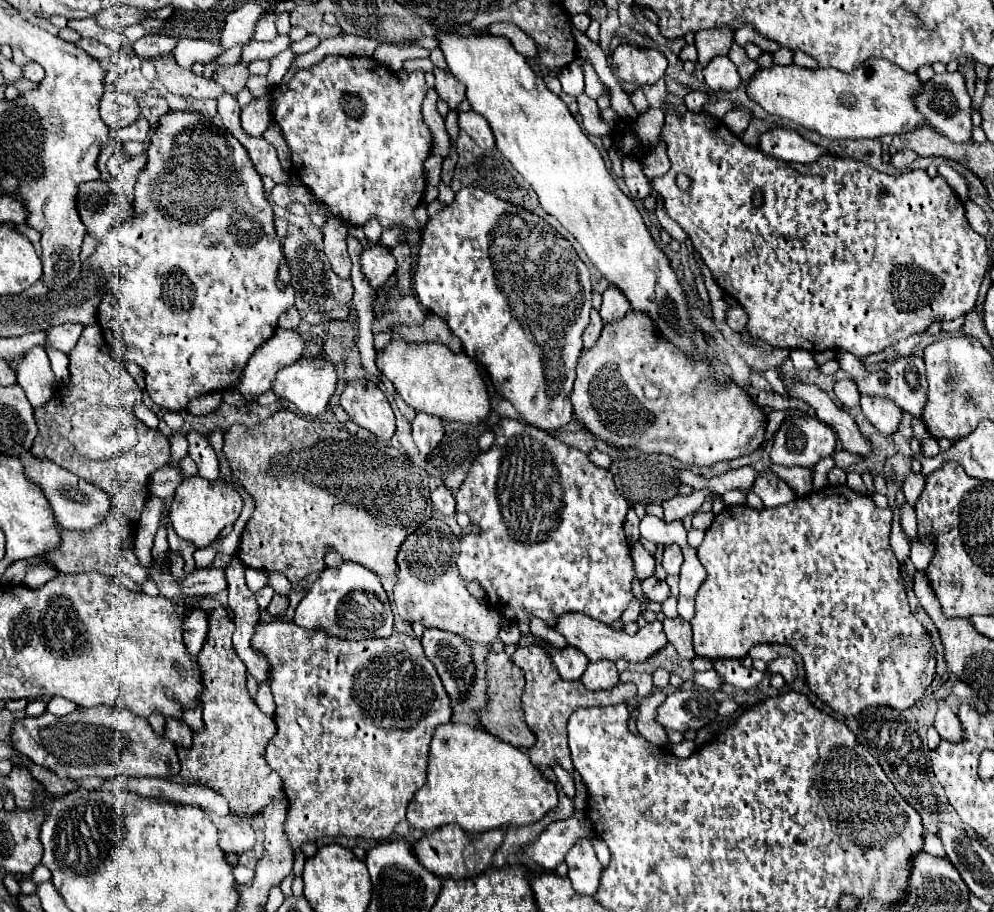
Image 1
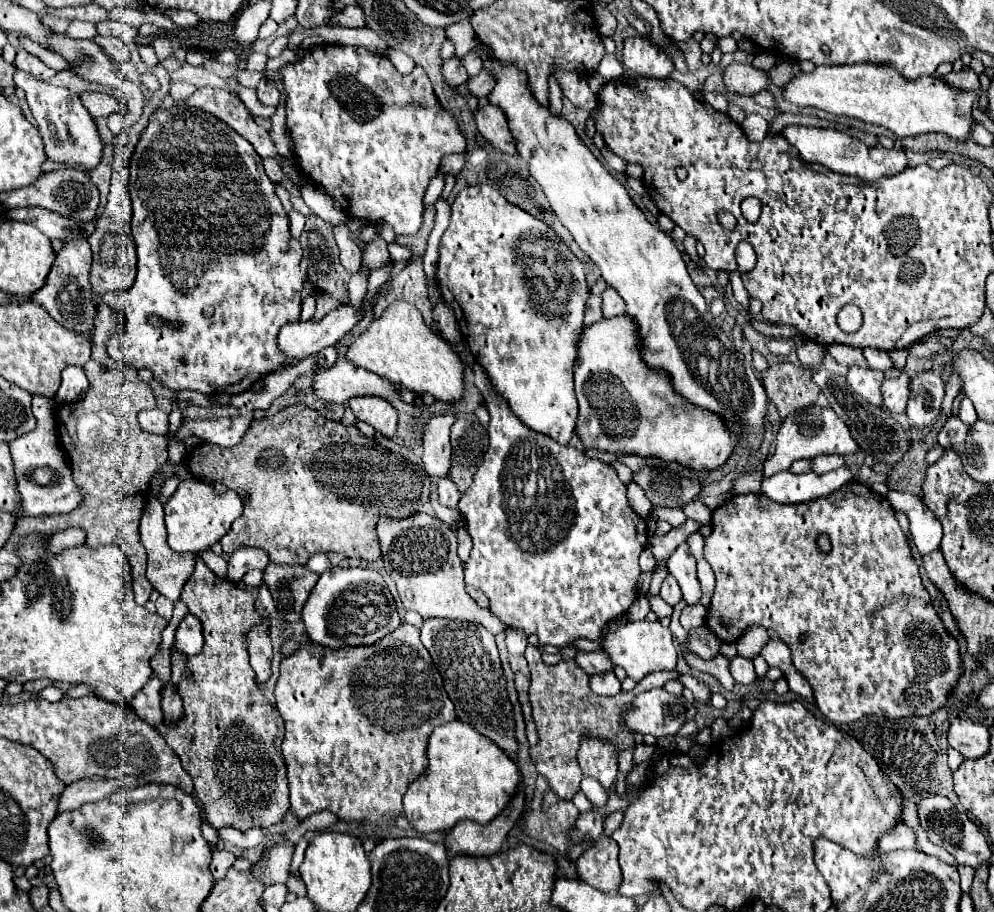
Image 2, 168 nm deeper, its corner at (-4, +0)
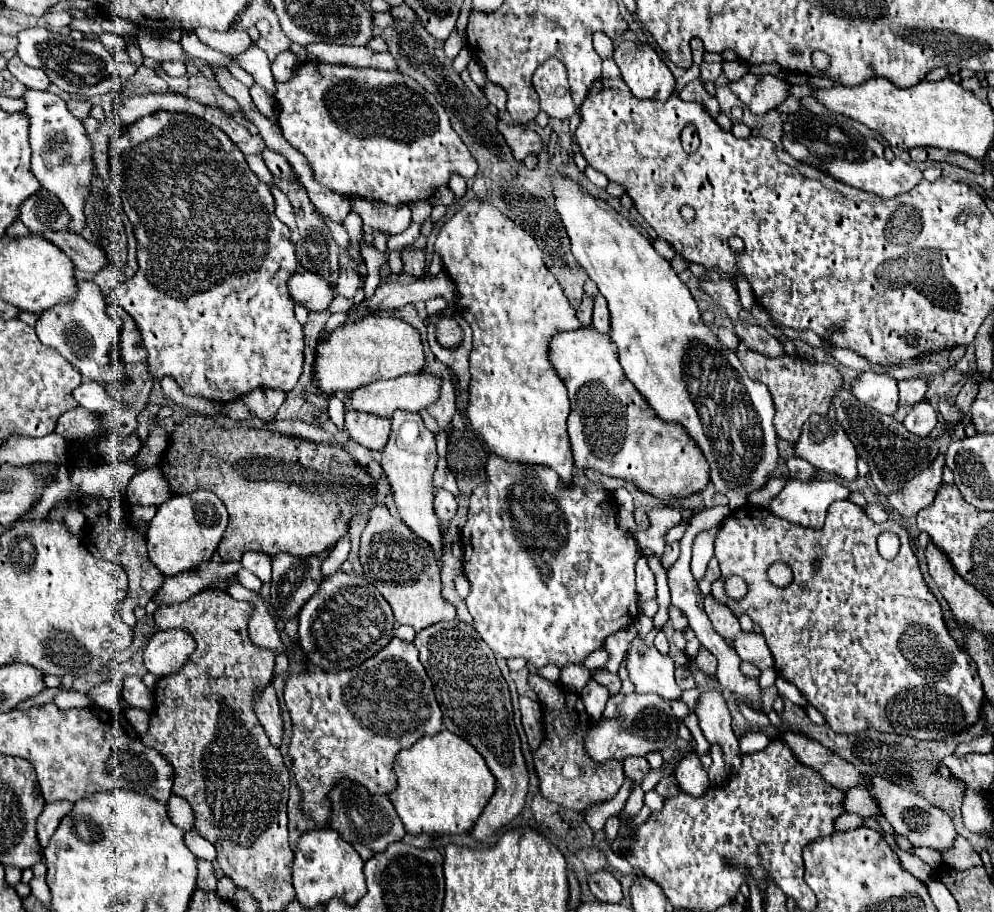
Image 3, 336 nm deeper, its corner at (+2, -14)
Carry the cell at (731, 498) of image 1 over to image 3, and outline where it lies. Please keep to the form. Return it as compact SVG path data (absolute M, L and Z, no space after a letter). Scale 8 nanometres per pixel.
M790 479L786 483L786 487L780 491L780 495L776 495L770 501L768 509L774 515L778 515L780 519L786 519L790 523L820 529L826 519L826 509L830 507L830 503L834 503L838 499L848 499L848 495L850 495L850 489L836 481L794 481L794 479Z

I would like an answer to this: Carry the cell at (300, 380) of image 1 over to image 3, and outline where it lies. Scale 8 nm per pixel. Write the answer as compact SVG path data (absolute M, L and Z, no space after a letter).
M422 371L422 375L404 375L394 381L378 381L378 383L358 387L350 391L348 399L344 401L344 409L346 411L366 411L366 413L374 413L374 415L390 419L396 409L420 411L428 407L432 401L438 399L438 391L440 391L440 379L434 377L432 373Z

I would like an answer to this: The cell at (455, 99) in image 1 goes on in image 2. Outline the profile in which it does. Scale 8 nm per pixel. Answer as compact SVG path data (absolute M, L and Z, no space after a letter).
M482 69L480 75L468 79L468 87L470 87L472 95L486 97L494 89L494 75L488 69Z

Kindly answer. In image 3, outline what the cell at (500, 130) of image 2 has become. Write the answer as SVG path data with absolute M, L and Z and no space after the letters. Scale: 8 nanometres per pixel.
M502 119L498 121L496 129L498 129L498 135L502 135L506 145L512 149L512 155L516 161L522 161L530 153L538 155L542 149L542 139L532 129L526 131L522 125L508 125Z

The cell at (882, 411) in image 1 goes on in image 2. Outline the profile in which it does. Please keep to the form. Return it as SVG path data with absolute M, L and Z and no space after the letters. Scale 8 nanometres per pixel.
M906 371L900 373L900 377L896 379L886 379L882 385L882 395L884 395L884 407L892 413L892 415L900 415L906 409L906 401L908 401L908 389L910 385L910 375Z

